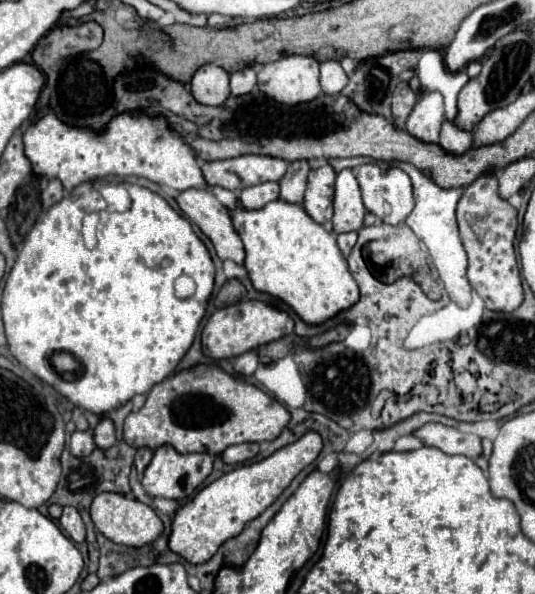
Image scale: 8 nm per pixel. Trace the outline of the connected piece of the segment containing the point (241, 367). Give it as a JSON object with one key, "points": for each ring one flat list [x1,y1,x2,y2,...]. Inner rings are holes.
{"points":[[248,351,244,355,240,355,236,361,234,361,234,371,238,375,244,375,244,377,250,377,256,369,258,369,258,353,256,351]]}

